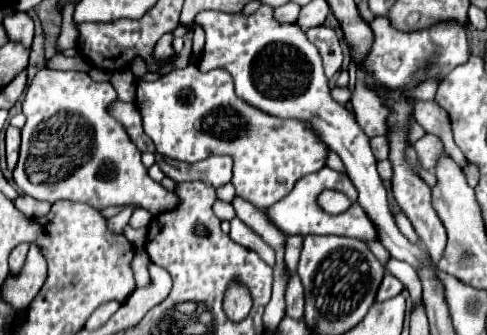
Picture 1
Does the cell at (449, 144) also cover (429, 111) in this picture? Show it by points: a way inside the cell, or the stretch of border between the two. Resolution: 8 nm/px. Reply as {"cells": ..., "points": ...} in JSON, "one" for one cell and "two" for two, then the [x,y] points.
{"cells":"one","points":[[444,126]]}

